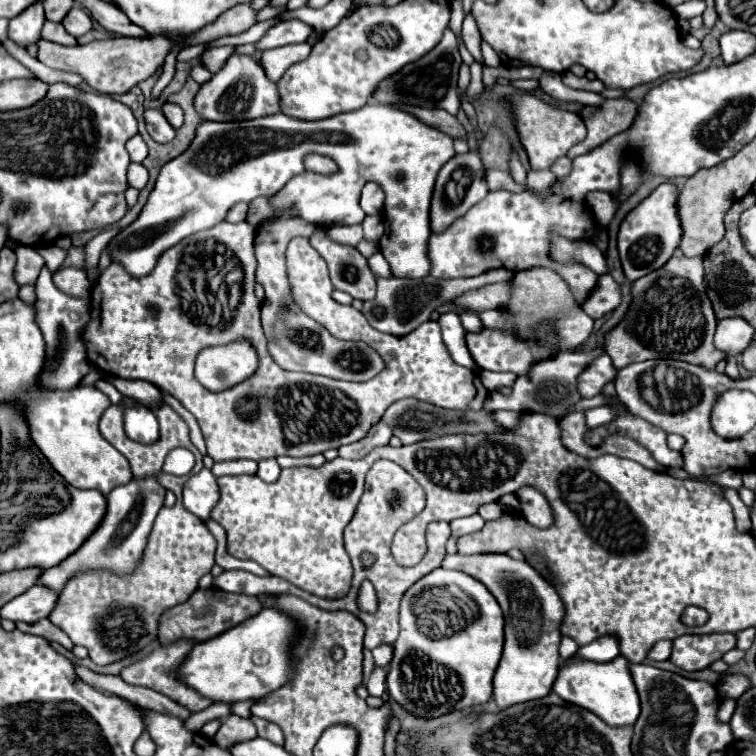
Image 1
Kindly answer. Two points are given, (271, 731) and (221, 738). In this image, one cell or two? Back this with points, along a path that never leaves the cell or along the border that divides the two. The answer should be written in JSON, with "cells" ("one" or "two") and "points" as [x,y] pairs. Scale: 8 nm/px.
{"cells":"two","points":[[250,718],[252,720],[252,723],[254,723],[254,725],[256,726],[259,736]]}

